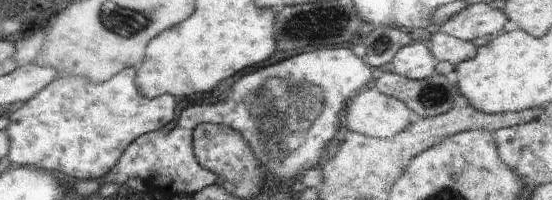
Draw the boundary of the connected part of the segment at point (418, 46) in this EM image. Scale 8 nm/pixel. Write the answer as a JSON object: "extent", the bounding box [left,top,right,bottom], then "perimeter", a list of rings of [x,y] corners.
{"extent":[391,42,436,79],"perimeter":[[[412,42],[403,46],[391,60],[394,73],[412,79],[427,79],[436,74],[436,60],[424,44]]]}

